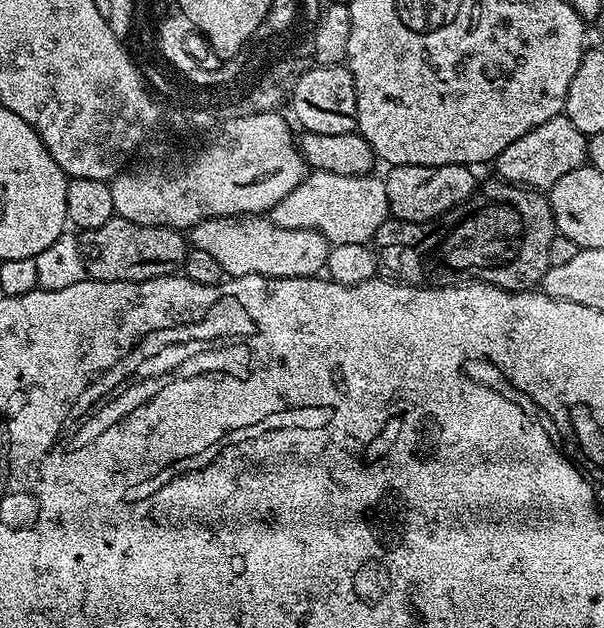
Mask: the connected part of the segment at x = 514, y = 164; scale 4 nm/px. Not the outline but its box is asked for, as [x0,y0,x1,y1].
[493,115,588,190]

